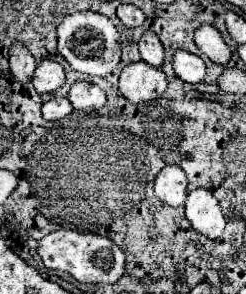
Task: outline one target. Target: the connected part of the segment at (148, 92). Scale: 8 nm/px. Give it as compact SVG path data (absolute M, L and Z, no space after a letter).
M144 60L132 62L132 64L124 66L118 88L132 104L148 102L148 100L164 94L166 74L160 68L146 64Z

